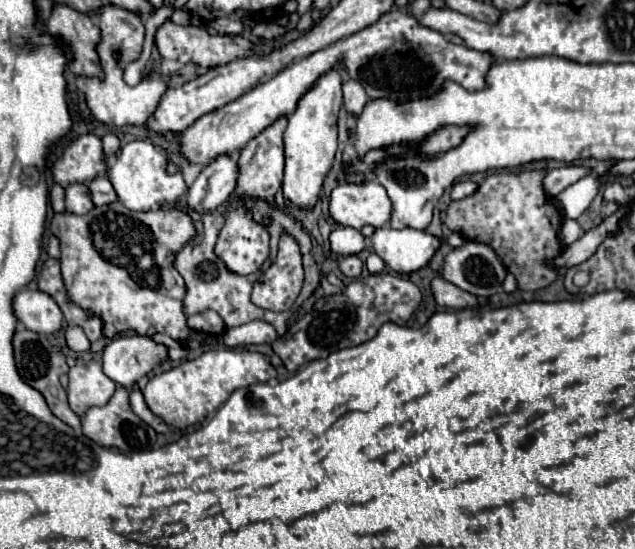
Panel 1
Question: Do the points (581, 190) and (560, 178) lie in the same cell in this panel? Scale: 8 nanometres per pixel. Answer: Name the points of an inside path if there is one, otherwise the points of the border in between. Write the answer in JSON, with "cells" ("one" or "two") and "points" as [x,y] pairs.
{"cells":"two","points":[[560,194],[566,187],[591,174]]}

